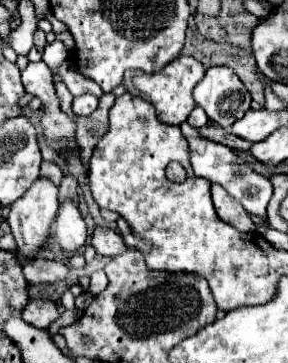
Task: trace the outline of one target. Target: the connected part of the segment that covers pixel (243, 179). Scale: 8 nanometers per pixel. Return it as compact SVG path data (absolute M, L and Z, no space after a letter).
M186 121L180 125L180 129L182 129L182 133L184 133L186 141L188 141L188 147L190 147L190 163L192 163L194 173L198 177L208 179L210 183L222 185L236 201L242 203L242 207L246 211L264 217L266 215L266 205L268 205L268 201L272 197L272 183L266 177L262 177L260 173L252 171L252 167L248 163L244 163L232 149L228 149L222 143L206 139L204 135L198 133L198 129L194 129Z

